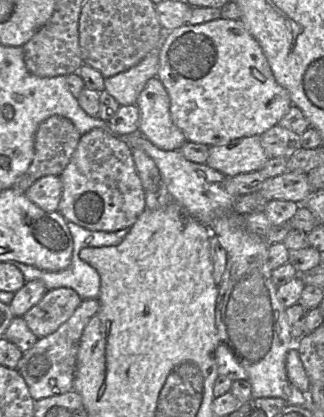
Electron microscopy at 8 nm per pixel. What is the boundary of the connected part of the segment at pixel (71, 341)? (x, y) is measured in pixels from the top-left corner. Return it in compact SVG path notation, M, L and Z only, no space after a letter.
M98 299L82 300L72 316L60 325L55 332L39 338L32 348L22 352L23 354L16 370L25 380L28 391L34 401L73 390L80 338L85 325L96 314L98 308Z

